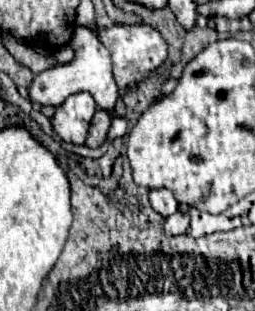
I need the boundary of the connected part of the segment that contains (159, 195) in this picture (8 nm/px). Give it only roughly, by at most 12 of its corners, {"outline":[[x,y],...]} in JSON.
{"outline":[[167,189],[149,191],[149,203],[163,217],[179,205]]}

